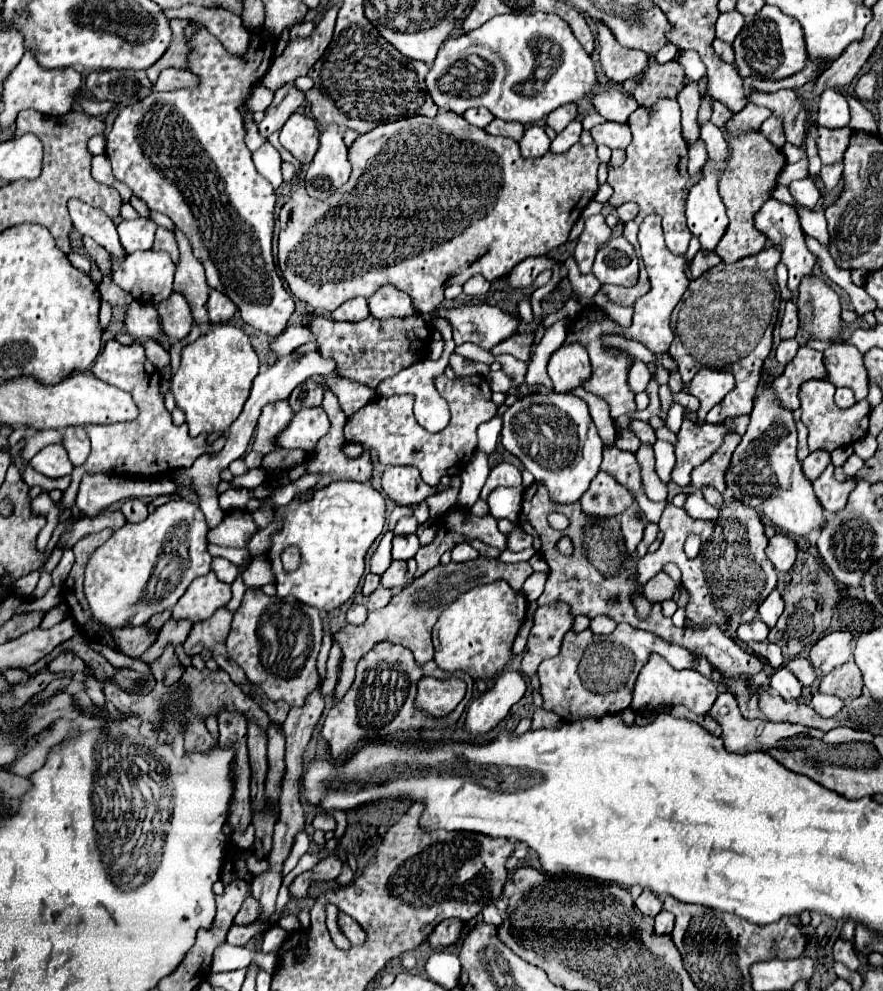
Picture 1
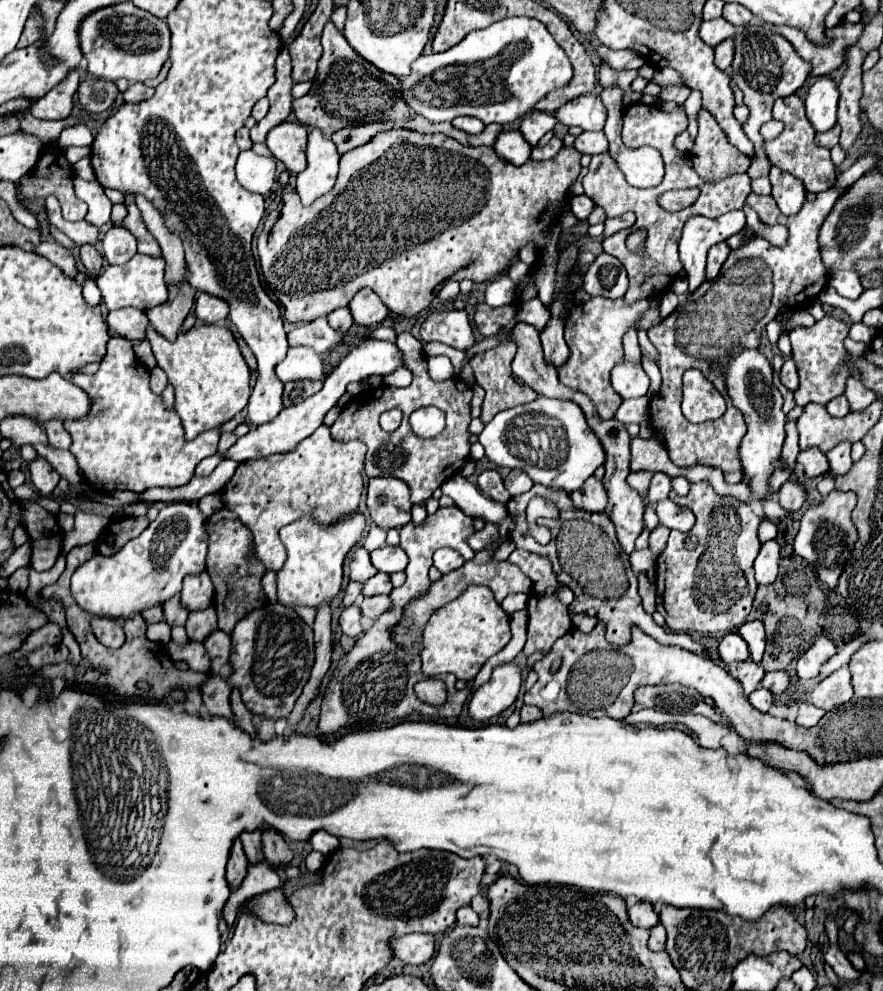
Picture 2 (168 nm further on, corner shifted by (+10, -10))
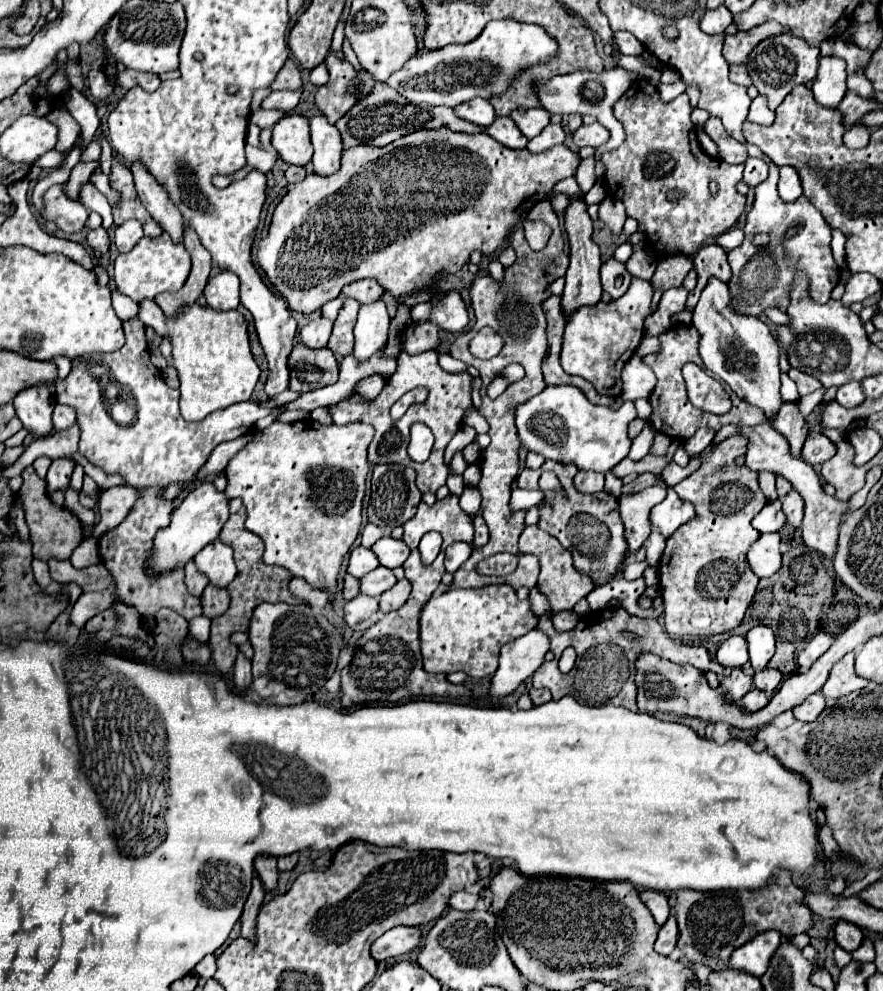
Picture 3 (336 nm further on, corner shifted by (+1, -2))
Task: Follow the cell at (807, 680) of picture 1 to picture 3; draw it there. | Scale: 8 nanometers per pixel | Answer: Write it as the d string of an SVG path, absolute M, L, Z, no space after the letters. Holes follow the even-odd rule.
M766 667L766 669L758 669L758 671L754 671L754 669L748 669L748 671L754 675L754 687L766 691L768 695L772 695L784 679L784 675L778 669L768 669Z

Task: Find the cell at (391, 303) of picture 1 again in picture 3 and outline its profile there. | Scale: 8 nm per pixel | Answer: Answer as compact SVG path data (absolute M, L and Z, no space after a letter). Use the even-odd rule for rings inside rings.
M360 279L360 281L354 281L354 283L346 285L346 287L342 289L342 293L344 293L346 297L352 297L352 299L356 299L358 303L364 305L364 303L374 303L374 299L382 299L384 289L382 289L380 283L374 281L374 279Z

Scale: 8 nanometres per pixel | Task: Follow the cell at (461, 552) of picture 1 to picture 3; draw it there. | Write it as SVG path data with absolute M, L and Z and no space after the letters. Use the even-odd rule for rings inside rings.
M464 541L448 545L446 547L446 561L444 561L446 563L446 571L454 573L470 557L470 553L472 553L472 547L468 543L464 543Z

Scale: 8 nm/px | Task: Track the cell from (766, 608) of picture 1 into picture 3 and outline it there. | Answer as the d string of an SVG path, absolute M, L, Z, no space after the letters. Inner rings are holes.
M758 625L752 627L746 633L746 641L748 641L748 651L750 651L750 665L754 669L764 669L770 661L770 657L774 655L774 631L768 625Z

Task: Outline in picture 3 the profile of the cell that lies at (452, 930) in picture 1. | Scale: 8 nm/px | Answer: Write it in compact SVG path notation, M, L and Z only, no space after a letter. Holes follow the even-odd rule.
M394 927L390 931L386 931L386 935L382 935L378 941L374 941L372 945L372 957L378 961L386 961L398 955L406 955L416 951L422 945L422 929L420 927Z

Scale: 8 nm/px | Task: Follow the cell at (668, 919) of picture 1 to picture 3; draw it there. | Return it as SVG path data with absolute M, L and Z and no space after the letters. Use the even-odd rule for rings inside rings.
M670 915L668 921L658 931L658 939L656 939L654 949L660 955L670 955L672 949L676 947L676 941L678 941L678 923L676 923L676 917Z

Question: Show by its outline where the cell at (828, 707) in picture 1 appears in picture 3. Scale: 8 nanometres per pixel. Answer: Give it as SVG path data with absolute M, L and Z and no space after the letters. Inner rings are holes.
M814 693L814 695L806 697L804 703L800 703L798 707L794 707L792 713L794 713L794 717L800 719L800 721L814 721L814 719L822 713L824 707L826 707L824 695L822 695L822 693Z

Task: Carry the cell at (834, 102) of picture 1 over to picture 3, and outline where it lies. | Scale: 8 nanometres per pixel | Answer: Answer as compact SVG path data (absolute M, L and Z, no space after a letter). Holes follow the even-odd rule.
M822 57L818 75L812 81L812 93L822 107L838 107L846 95L846 61L838 57Z

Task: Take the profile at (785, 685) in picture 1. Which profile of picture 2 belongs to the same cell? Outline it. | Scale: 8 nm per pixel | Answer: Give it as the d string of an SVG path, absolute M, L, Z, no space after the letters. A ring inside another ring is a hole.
M761 687L755 689L747 699L749 699L751 707L755 707L761 713L767 713L771 709L771 705L773 705L773 695L769 695L769 691L765 691Z

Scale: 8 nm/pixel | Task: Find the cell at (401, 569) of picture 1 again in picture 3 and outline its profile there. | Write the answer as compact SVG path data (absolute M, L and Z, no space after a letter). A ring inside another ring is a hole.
M376 567L374 571L370 571L368 575L364 575L360 579L360 591L364 595L372 595L372 597L378 597L382 595L386 589L390 589L398 579L394 577L392 569L388 567Z

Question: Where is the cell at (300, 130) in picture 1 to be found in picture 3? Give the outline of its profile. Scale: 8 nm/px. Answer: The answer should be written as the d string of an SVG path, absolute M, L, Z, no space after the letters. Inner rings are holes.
M286 115L272 129L272 147L290 165L306 165L312 159L310 125L302 115Z

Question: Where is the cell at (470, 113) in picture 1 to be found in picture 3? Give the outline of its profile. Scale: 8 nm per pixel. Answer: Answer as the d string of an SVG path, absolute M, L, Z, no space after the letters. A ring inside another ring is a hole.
M472 99L470 103L462 103L454 109L454 113L460 119L466 119L482 127L490 127L490 123L494 123L494 117L496 117L494 107L490 105L490 101L484 101L484 99Z

